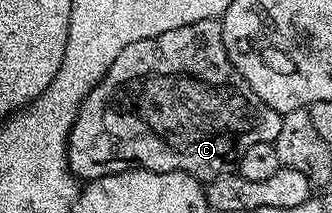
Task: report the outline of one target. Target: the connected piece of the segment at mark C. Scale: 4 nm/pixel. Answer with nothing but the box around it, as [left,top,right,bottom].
[70,20,282,183]

